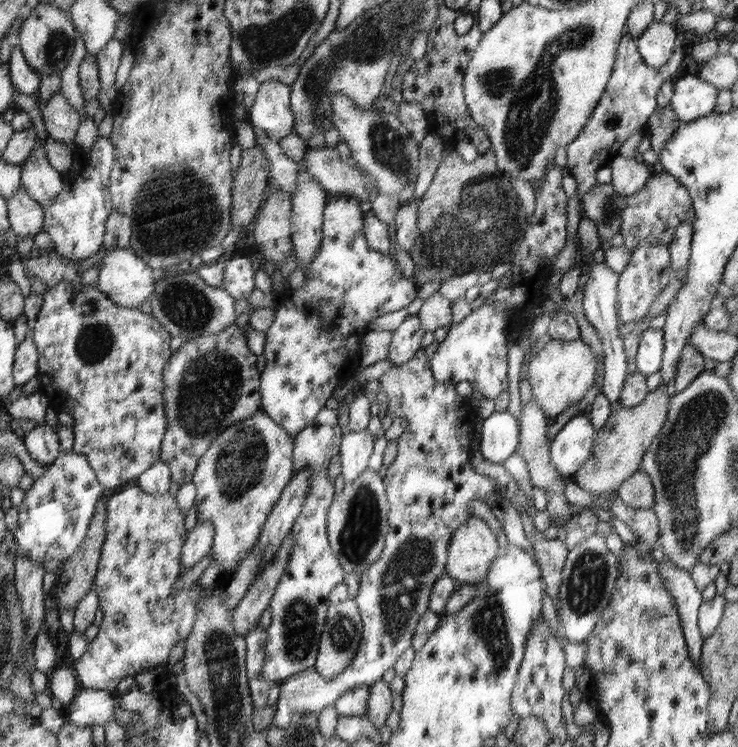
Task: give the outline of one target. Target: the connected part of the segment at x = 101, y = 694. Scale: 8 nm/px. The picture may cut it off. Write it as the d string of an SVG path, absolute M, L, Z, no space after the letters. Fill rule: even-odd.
M82 689L64 708L67 721L76 727L104 727L115 719L114 694L99 689Z

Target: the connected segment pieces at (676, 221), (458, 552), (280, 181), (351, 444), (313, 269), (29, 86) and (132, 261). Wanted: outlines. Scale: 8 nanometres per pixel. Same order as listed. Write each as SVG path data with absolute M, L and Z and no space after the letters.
M658 170L653 171L644 188L626 196L626 198L626 204L620 211L622 225L620 225L619 234L624 237L622 246L628 248L630 256L642 240L654 240L654 242L670 246L674 240L674 232L678 230L678 227L681 227L682 224L694 226L696 213L694 213L694 206L691 204L688 189L680 184L675 176L670 176L670 173L662 172L658 176Z
M472 516L461 525L462 532L454 536L454 548L450 548L450 572L447 573L458 584L474 584L489 574L498 555L498 542L483 519Z
M253 127L257 144L266 152L272 164L271 184L280 187L292 196L296 190L299 170L301 166L283 153L278 140L271 139L261 128Z
M368 430L344 432L339 446L341 474L344 482L356 480L366 469L372 454L375 435Z
M330 193L328 194L328 201L326 202L324 211L324 224L322 224L322 244L320 249L314 257L314 261L310 263L309 268L304 270L304 283L305 286L299 290L292 290L290 298L284 298L282 305L278 305L275 311L274 320L271 322L269 329L266 333L266 342L264 343L264 357L266 358L266 364L261 374L261 395L262 395L262 410L270 417L273 417L278 424L285 427L285 431L289 432L292 436L295 436L300 431L305 430L317 415L326 406L326 400L332 398L332 392L335 392L338 382L344 380L344 374L350 374L350 378L356 376L358 372L358 358L360 358L360 342L364 338L364 334L372 330L371 323L374 324L375 320L379 316L384 314L390 314L390 312L396 312L396 310L402 310L407 308L408 305L417 298L418 284L413 280L407 280L403 278L400 268L398 268L398 262L394 261L390 255L386 253L376 252L370 249L369 242L366 241L365 234L365 216L366 213L362 212L360 208L360 200L345 193Z
M18 45L11 48L9 61L9 75L13 81L13 88L20 92L34 96L39 90L42 76L26 62Z
M127 248L112 251L103 249L98 257L99 261L95 266L98 266L100 270L98 281L93 286L105 293L110 300L115 301L122 308L136 308L154 296L156 281L152 275L152 269L147 266L143 258L136 256L136 253L128 252Z

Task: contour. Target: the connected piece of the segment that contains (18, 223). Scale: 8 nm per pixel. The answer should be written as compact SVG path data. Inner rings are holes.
M22 186L8 199L10 227L18 239L33 238L44 230L44 209Z

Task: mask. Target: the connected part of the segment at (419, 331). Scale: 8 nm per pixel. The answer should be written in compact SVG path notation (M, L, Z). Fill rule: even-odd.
M417 315L407 316L392 333L387 359L395 366L408 363L420 350L424 333Z

